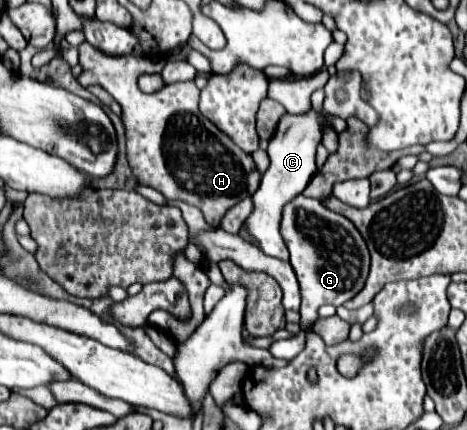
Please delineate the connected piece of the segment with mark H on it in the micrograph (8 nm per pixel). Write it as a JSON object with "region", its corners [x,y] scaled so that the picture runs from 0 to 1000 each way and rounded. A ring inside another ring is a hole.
{"region":[[[178,98],[169,107],[169,149],[178,167],[165,177],[165,191],[173,200],[212,195],[259,242],[259,279],[272,302],[272,367],[302,428],[340,442],[362,465],[392,465],[422,479],[456,526],[469,521],[482,488],[546,451],[559,405],[542,367],[516,353],[452,279],[430,270],[426,205],[413,186],[349,200],[332,219],[306,219],[293,205],[296,174],[345,170],[353,137],[229,130]]]}

